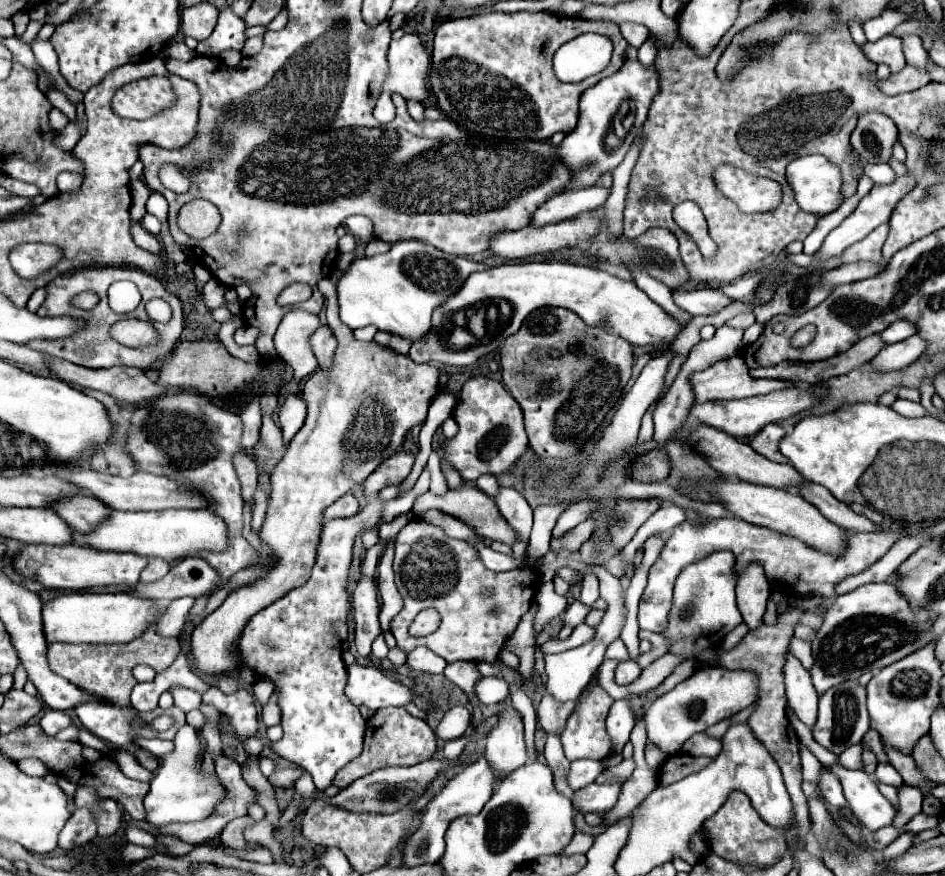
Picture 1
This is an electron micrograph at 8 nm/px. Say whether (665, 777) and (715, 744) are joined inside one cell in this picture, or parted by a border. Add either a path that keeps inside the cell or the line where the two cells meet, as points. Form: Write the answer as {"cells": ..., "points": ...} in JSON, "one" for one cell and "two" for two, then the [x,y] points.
{"cells":"two","points":[[682,750],[685,753],[689,753],[689,755],[694,755],[695,757],[707,756],[714,758]]}

